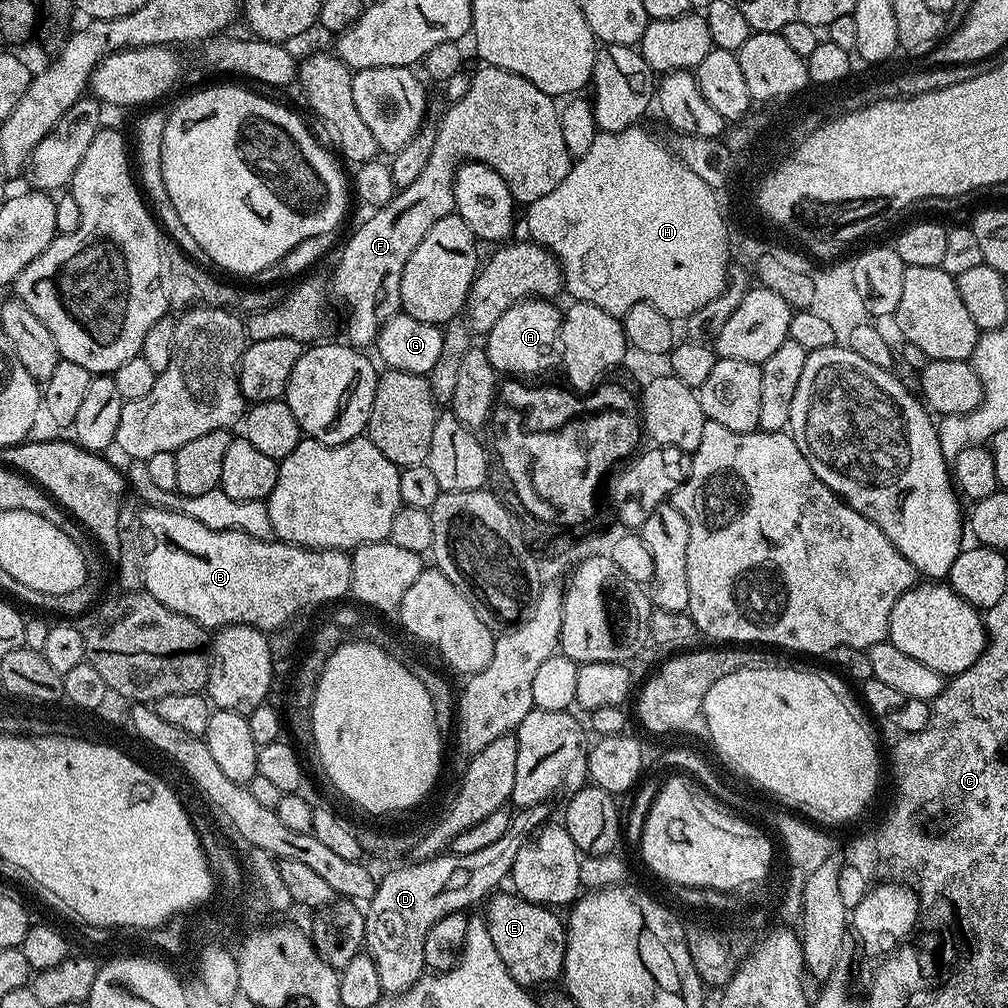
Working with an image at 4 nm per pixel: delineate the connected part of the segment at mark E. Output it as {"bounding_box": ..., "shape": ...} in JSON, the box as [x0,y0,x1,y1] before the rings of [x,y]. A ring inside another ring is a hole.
{"bounding_box":[486,891,568,990],"shape":[[[501,891],[493,895],[487,901],[486,919],[490,938],[494,941],[494,946],[498,950],[498,958],[502,958],[504,965],[510,970],[514,982],[527,990],[535,990],[539,984],[548,984],[551,980],[559,981],[564,970],[564,955],[568,945],[568,933],[563,919],[555,916],[557,914],[551,907],[545,904],[532,904],[511,891]]]}

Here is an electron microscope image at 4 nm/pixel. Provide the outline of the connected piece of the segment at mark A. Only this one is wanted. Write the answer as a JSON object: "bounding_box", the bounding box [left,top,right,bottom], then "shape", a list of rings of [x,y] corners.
{"bounding_box":[486,298,562,378],"shape":[[[548,298],[523,300],[521,304],[516,304],[510,310],[506,310],[506,314],[498,318],[498,322],[494,322],[494,326],[486,334],[486,340],[488,340],[486,351],[490,358],[490,366],[494,366],[497,373],[511,374],[516,378],[532,378],[535,372],[544,372],[552,363],[554,365],[557,363],[562,312],[559,307],[556,309],[552,304],[555,303]]]}

